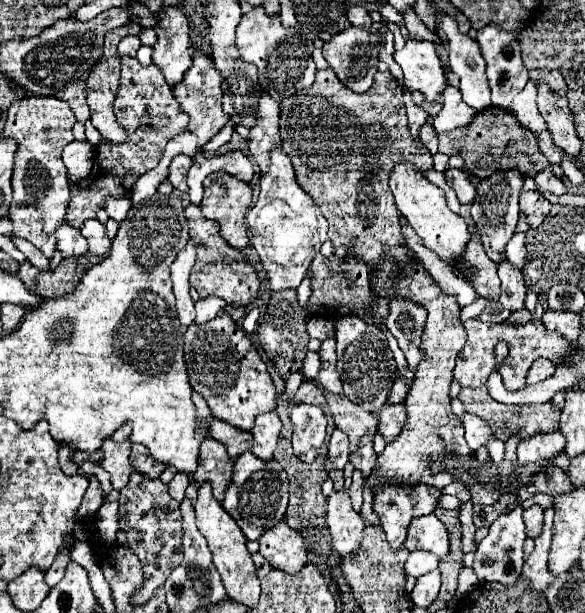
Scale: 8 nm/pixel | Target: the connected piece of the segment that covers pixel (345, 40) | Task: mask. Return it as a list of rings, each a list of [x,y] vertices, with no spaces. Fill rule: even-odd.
[[[346,28],[332,40],[324,42],[324,58],[352,92],[366,92],[376,74],[378,50],[368,40],[370,32],[364,28]]]

